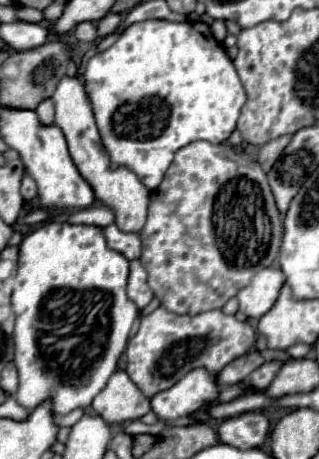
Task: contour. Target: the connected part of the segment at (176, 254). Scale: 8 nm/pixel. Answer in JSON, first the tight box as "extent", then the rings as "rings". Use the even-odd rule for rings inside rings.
{"extent":[139,140,283,314],"rings":[[[197,140],[177,150],[163,182],[151,192],[147,224],[139,236],[143,242],[141,264],[149,274],[149,286],[159,302],[175,314],[199,314],[203,310],[223,308],[223,304],[233,298],[239,288],[247,286],[257,272],[271,266],[279,254],[283,222],[267,176],[249,154],[227,142],[211,144]]]}

